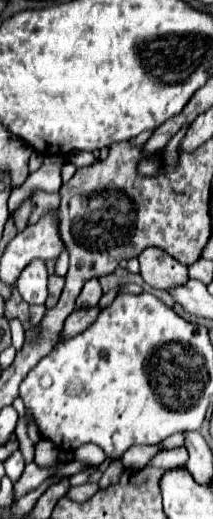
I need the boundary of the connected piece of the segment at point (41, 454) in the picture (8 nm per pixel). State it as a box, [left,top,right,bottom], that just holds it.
[35,440,59,466]

